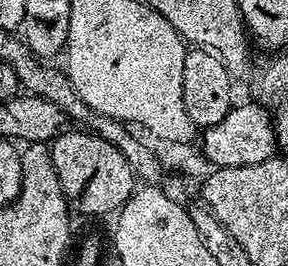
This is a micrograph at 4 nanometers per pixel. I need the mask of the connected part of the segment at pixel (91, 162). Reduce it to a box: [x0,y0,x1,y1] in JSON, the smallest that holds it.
[49,131,135,216]

